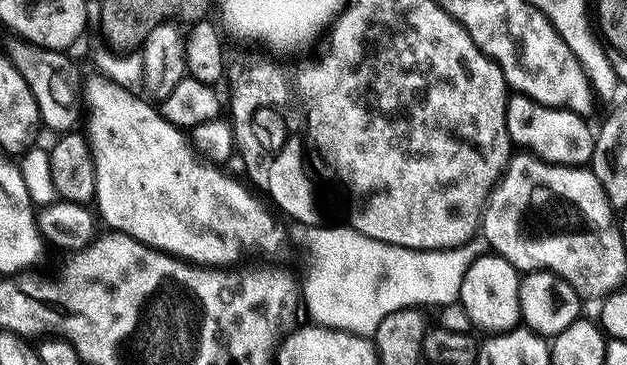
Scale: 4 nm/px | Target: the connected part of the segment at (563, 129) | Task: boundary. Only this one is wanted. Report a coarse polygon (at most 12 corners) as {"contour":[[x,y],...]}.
{"contour":[[514,95],[508,135],[549,165],[591,164],[595,130],[570,109]]}

